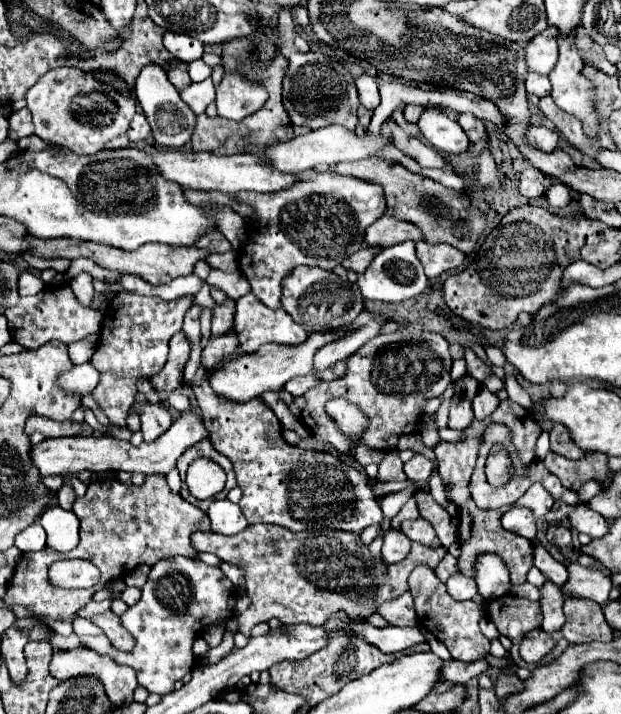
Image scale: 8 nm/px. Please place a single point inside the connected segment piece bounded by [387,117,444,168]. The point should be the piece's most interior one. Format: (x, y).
(426, 157)

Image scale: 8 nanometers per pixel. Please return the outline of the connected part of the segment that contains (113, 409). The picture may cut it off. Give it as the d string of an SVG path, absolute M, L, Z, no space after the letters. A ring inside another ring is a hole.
M118 278L118 282L104 282L104 284L106 284L104 294L110 294L110 304L108 304L108 310L104 314L102 330L98 334L100 344L98 344L96 354L92 358L92 366L100 372L100 382L94 388L92 396L102 406L104 414L108 416L110 422L114 422L118 426L126 426L128 410L132 408L132 404L136 400L136 394L138 394L136 382L140 378L152 378L154 374L158 374L158 370L162 370L162 366L166 362L166 356L168 356L168 342L176 332L180 332L182 318L184 318L186 310L192 306L194 296L186 294L186 296L180 296L176 300L162 300L160 296L140 296L136 292L130 292L130 290L122 288L120 278Z

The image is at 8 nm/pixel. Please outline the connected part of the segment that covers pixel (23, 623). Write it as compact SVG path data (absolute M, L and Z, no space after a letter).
M26 618L26 620L16 620L16 624L2 634L2 658L6 660L10 680L22 684L22 678L28 674L24 660L26 642L50 638L50 632L52 630L46 624Z

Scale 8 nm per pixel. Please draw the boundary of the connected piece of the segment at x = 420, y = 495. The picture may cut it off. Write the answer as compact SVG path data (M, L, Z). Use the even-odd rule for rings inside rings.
M424 490L416 492L414 498L418 500L418 508L420 508L422 518L428 520L434 526L434 530L436 530L438 538L444 542L444 546L448 548L450 542L456 542L458 540L458 530L450 526L448 512L440 504L436 504L436 500L428 492L424 492Z

